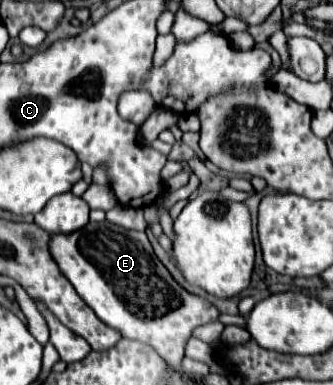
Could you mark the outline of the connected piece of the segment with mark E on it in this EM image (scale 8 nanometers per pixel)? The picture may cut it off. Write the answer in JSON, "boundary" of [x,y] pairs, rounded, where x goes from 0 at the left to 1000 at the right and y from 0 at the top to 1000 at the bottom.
{"boundary":[[[267,574],[255,590],[207,610],[153,610],[147,647],[177,704],[303,834],[363,860],[375,881],[417,881],[459,896],[520,953],[550,932],[580,855],[646,834],[658,818],[634,787],[562,761],[520,730],[459,657],[435,605],[387,600],[327,574]]]}

